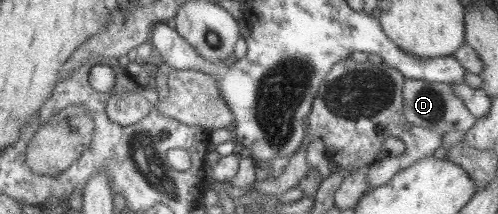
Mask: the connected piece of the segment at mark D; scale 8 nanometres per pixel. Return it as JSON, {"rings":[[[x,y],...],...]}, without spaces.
{"rings":[[[405,79],[401,96],[403,99],[403,118],[408,125],[416,126],[423,132],[445,134],[448,131],[464,133],[476,123],[474,116],[466,109],[460,97],[453,94],[447,83],[430,83],[421,79]]]}

